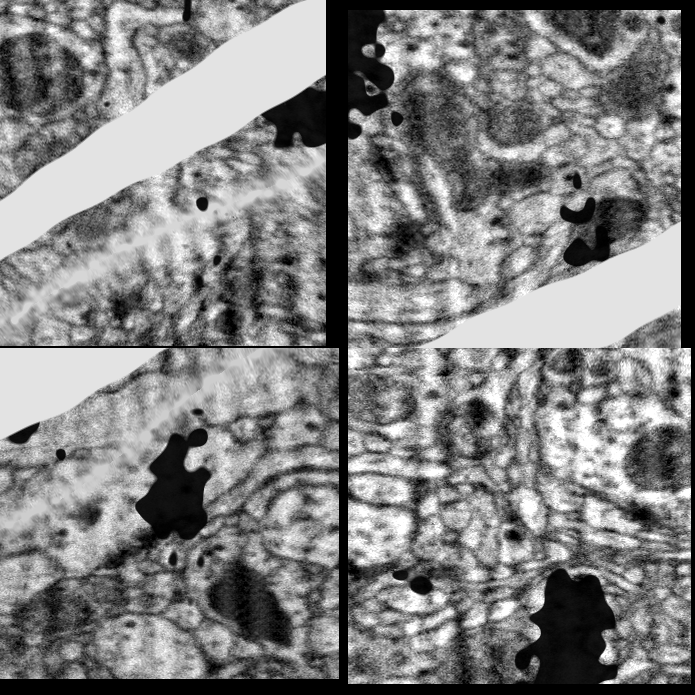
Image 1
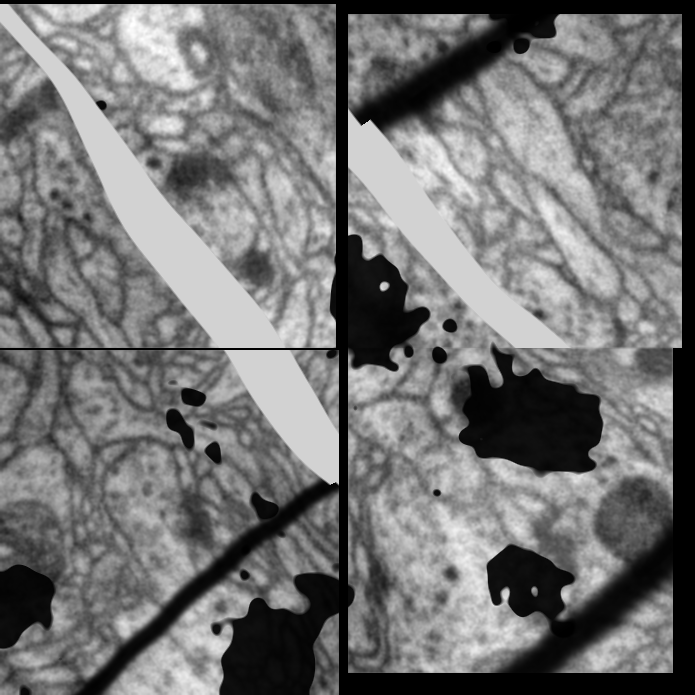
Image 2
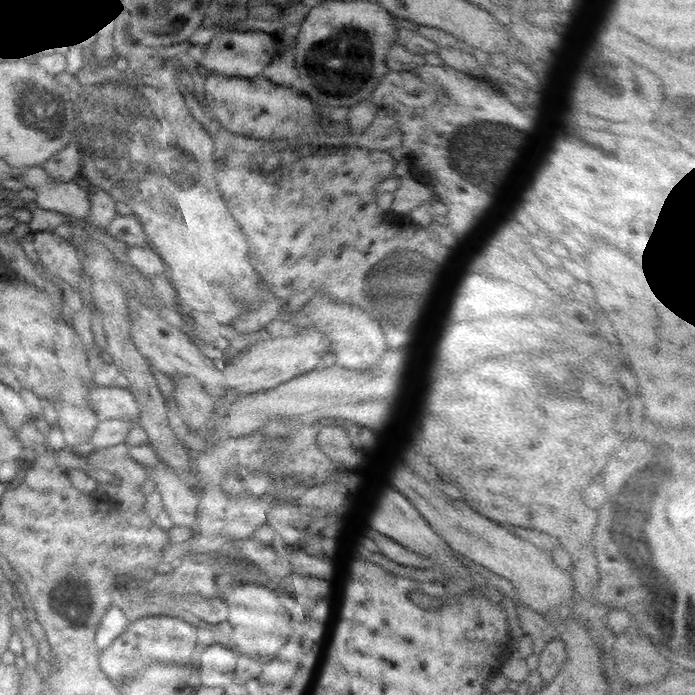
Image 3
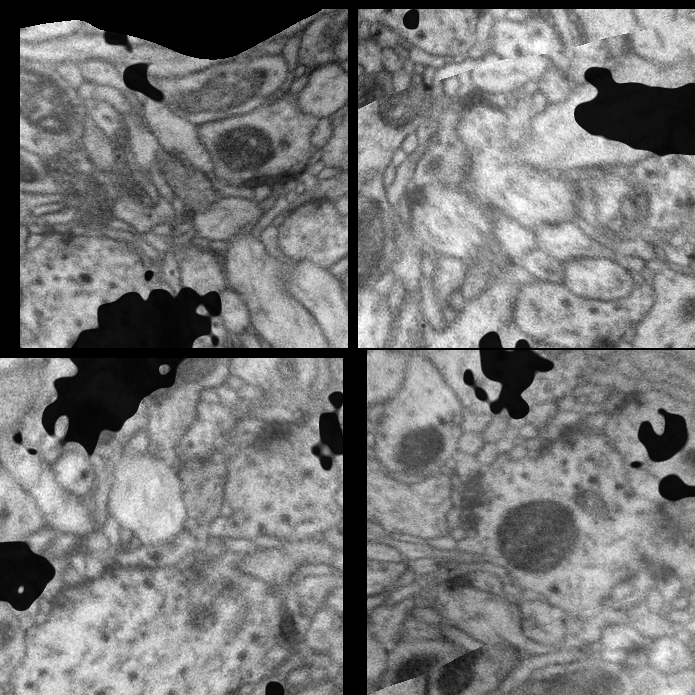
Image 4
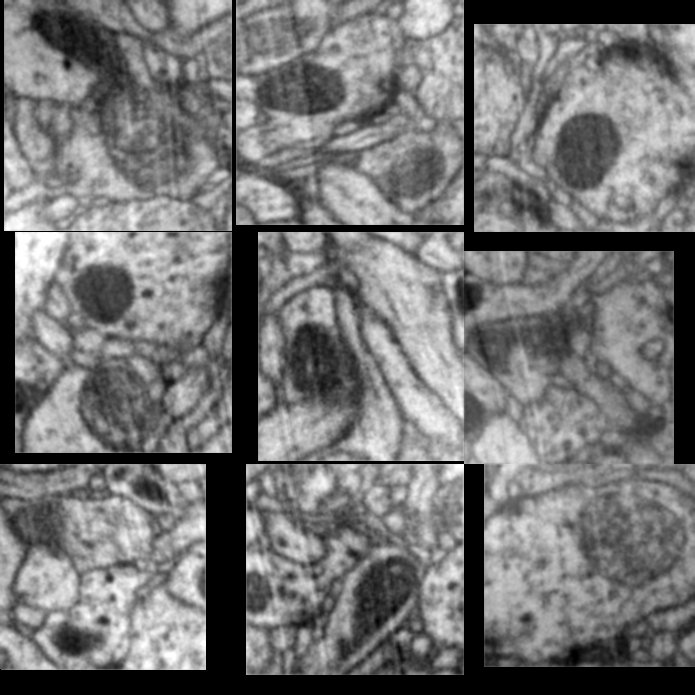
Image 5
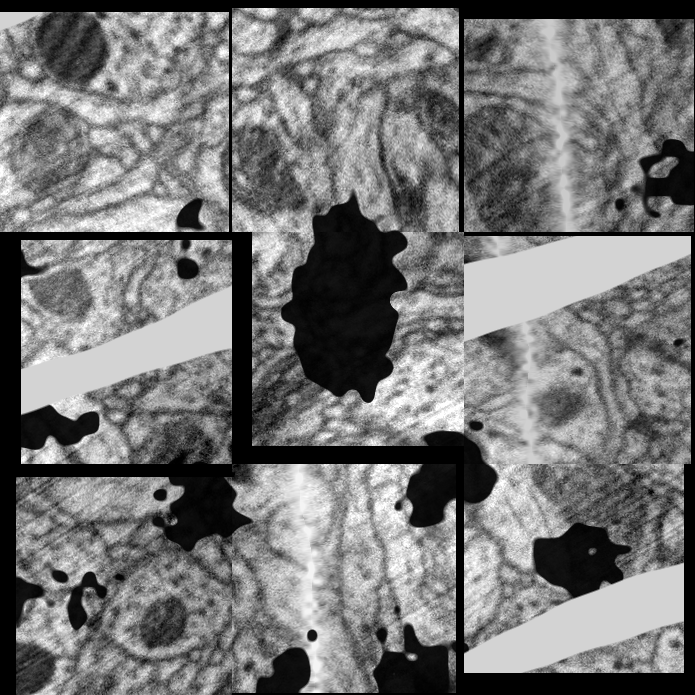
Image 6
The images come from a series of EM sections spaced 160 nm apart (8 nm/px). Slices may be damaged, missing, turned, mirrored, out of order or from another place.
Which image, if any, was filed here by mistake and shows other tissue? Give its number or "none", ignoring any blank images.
1

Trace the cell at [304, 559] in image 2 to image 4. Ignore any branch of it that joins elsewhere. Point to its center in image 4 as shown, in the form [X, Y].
[684, 316]

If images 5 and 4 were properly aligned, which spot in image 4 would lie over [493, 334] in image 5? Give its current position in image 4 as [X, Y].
[512, 691]

